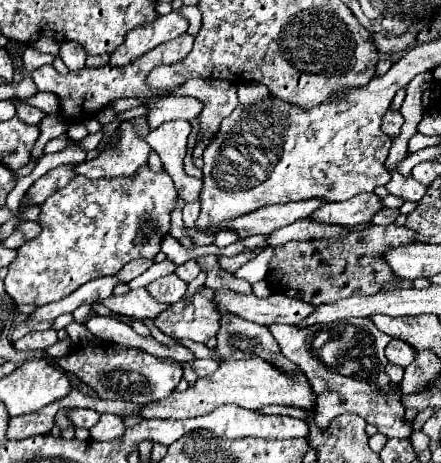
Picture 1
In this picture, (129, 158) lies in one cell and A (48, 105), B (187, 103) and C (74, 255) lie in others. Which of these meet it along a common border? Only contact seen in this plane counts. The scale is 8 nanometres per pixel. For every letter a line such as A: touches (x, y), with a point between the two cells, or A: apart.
A: apart
B: touches (146, 124)
C: touches (112, 177)

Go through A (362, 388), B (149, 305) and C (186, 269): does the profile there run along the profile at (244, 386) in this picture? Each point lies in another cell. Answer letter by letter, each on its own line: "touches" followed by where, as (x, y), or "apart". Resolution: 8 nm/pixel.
A: touches (311, 387)
B: apart
C: apart

